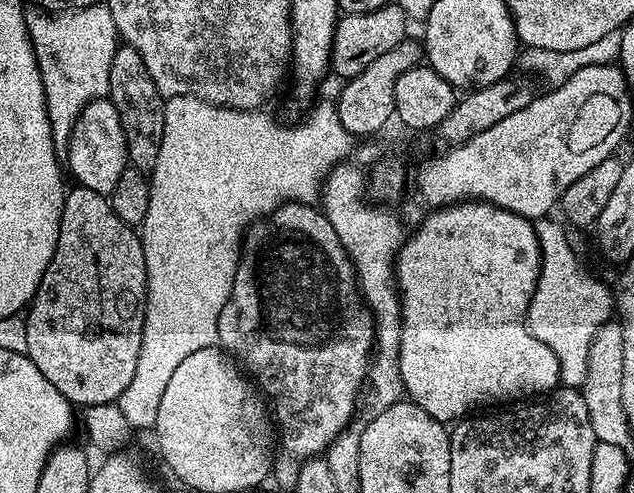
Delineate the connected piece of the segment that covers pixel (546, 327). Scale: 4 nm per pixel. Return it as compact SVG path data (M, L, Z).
M552 217L534 223L540 242L540 272L528 306L528 328L542 345L554 349L558 357L560 381L563 386L583 388L586 379L586 357L590 357L590 341L603 323L614 315L614 291L600 279L586 275L564 231Z

